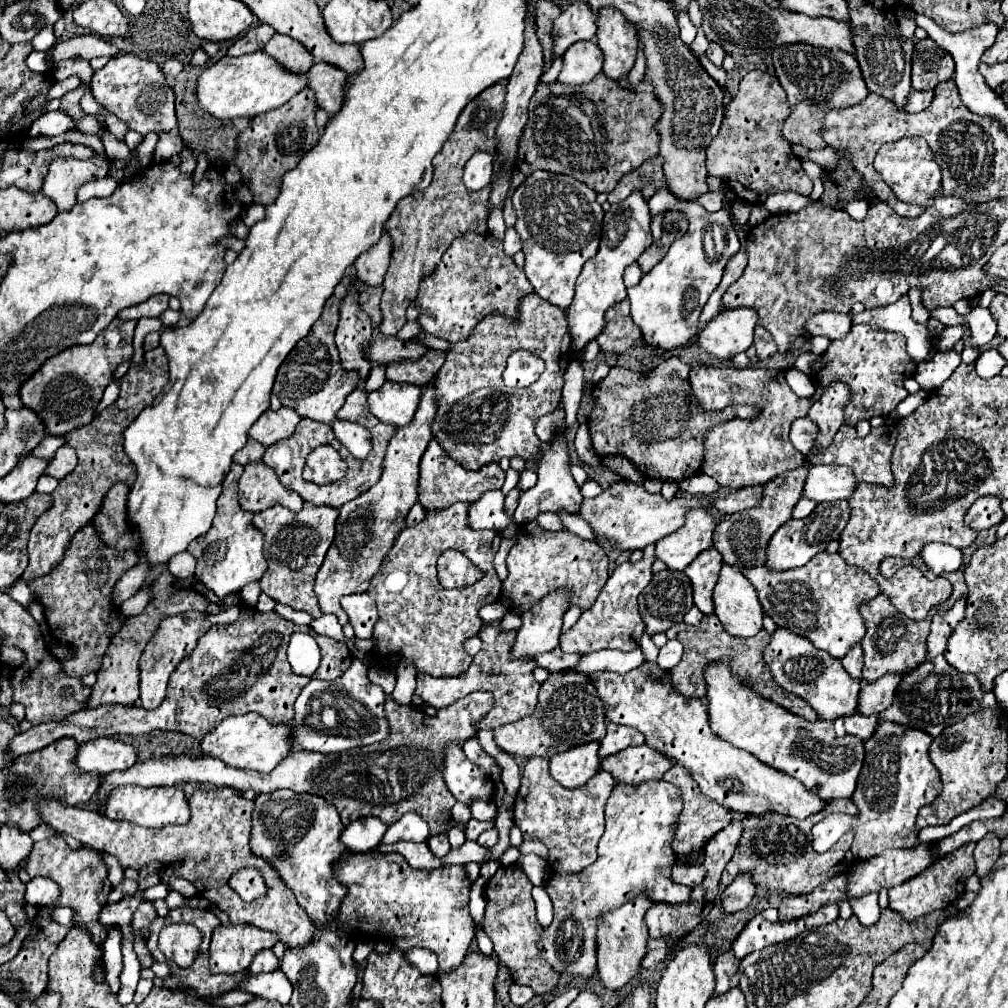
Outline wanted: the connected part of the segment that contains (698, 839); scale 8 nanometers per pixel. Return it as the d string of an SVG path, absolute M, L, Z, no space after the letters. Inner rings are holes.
M673 766L669 768L665 774L663 774L663 780L665 782L673 782L681 792L683 792L683 812L679 814L679 822L677 822L677 828L675 828L675 836L673 836L673 850L675 854L683 856L683 854L689 854L691 850L701 850L709 838L713 838L719 830L723 830L727 824L731 824L733 820L733 814L731 810L719 806L717 802L711 802L707 800L707 796L703 796L699 792L699 788L695 786L695 782L691 782L691 778L687 778L687 772L683 770L683 766Z

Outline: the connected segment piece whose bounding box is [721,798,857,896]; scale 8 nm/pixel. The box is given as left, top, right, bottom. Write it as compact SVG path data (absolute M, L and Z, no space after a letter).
M831 800L821 812L797 820L779 812L765 812L765 814L749 814L743 818L743 834L739 846L731 862L725 866L721 884L729 886L739 874L751 874L755 886L785 892L791 896L809 894L819 884L831 880L837 872L849 872L853 868L855 858L851 856L851 842L853 834L845 834L827 854L817 854L811 848L811 826L821 820L821 814L829 812L843 812L843 814L857 814L855 804L851 800Z

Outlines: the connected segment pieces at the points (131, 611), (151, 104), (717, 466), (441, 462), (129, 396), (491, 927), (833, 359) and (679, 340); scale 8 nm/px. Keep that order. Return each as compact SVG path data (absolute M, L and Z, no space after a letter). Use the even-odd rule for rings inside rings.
M141 588L135 596L131 596L127 602L123 602L123 604L119 606L119 612L121 612L121 616L125 616L125 618L137 616L137 614L143 612L143 608L147 606L149 600L151 600L151 592L149 592L147 588Z
M113 56L103 68L93 74L91 94L131 130L137 130L143 136L149 132L161 134L177 128L173 90L165 82L159 64L153 60L143 60L137 56Z
M695 368L689 372L689 384L691 390L703 410L723 410L731 404L747 404L757 406L759 414L755 418L743 420L733 418L723 422L723 426L711 428L711 432L705 436L705 464L703 472L715 478L721 486L729 488L745 488L745 486L757 486L761 482L767 482L769 478L775 478L787 470L793 470L803 462L803 454L797 452L789 442L789 426L795 418L807 416L807 410L811 408L811 398L799 398L785 380L783 370L771 370L771 368Z
M431 440L423 458L421 458L421 476L419 476L419 502L427 508L427 510L435 510L435 508L447 508L459 500L463 502L475 502L479 500L487 490L495 490L501 488L505 480L503 470L499 468L499 464L491 462L487 464L483 470L471 472L471 470L463 470L463 466L459 466L459 462L455 462L453 458L449 458L449 454L443 450L443 446L439 446L437 440Z
M163 348L145 352L145 364L133 366L123 376L119 398L111 406L107 406L91 424L65 434L67 444L77 450L79 464L67 478L59 480L59 486L51 494L53 496L51 508L37 518L31 530L29 548L27 548L29 566L23 574L25 580L47 574L47 570L51 570L55 562L59 562L69 538L81 526L93 520L93 514L99 510L99 500L103 500L103 494L111 488L111 484L123 482L131 486L131 482L135 482L135 466L123 452L123 430L139 416L143 408L147 408L157 398L157 394L163 390L167 382L169 382L169 368L167 368L167 356L163 354Z
M515 864L501 866L497 874L489 880L485 890L487 908L483 914L483 930L491 938L499 962L507 966L511 980L515 984L525 984L533 988L533 992L539 996L555 988L559 974L551 970L551 966L547 966L543 958L539 958L539 952L535 946L539 938L539 930L535 920L535 900L531 896L531 888L533 884L523 874L523 870L519 870L519 866Z
M857 324L855 330L851 330L851 334L847 338L831 342L827 352L823 352L823 362L825 362L823 368L817 372L817 376L813 380L823 388L827 388L831 382L845 382L851 390L849 402L845 404L845 410L843 410L847 426L855 426L859 420L871 420L873 416L887 416L891 410L895 410L895 406L907 396L907 390L903 388L903 380L907 376L913 376L915 368L917 368L917 364L909 358L907 350L905 350L905 338L901 334L881 332L867 324Z
M667 186L659 188L651 200L648 200L651 219L660 212L677 210L683 212L689 220L687 232L675 240L665 254L665 258L647 272L641 282L633 288L627 288L631 302L631 318L641 328L647 344L661 350L675 350L689 346L695 340L697 318L707 298L719 286L727 262L739 252L741 242L727 210L707 212L697 202L677 198Z

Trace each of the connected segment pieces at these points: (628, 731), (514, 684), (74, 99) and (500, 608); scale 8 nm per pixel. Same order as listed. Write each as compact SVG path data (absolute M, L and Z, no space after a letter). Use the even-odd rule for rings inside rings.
M609 722L607 734L605 734L605 738L601 740L601 746L599 746L599 756L605 758L605 756L611 756L611 754L617 754L623 748L633 746L633 744L645 744L645 738L639 730Z
M483 626L479 632L479 636L483 640L483 648L479 650L479 654L473 656L469 670L459 674L459 676L451 676L451 678L433 678L429 674L417 674L417 696L427 706L443 708L443 706L449 706L449 704L457 702L459 698L475 692L475 690L493 692L494 709L477 724L479 730L496 729L503 724L517 722L525 716L531 716L535 710L537 692L539 692L539 682L535 682L535 678L533 678L535 660L511 658L511 642L515 642L515 634L517 634L515 630L503 632L501 626Z
M81 82L75 90L65 92L65 94L61 96L61 108L59 108L59 110L61 110L63 114L71 116L73 120L79 120L79 118L89 116L89 114L81 108L81 98L85 96L85 92L87 92L87 84L85 84L85 82Z
M499 602L488 604L483 606L479 610L479 617L483 620L483 623L491 623L497 619L501 619L508 609Z

